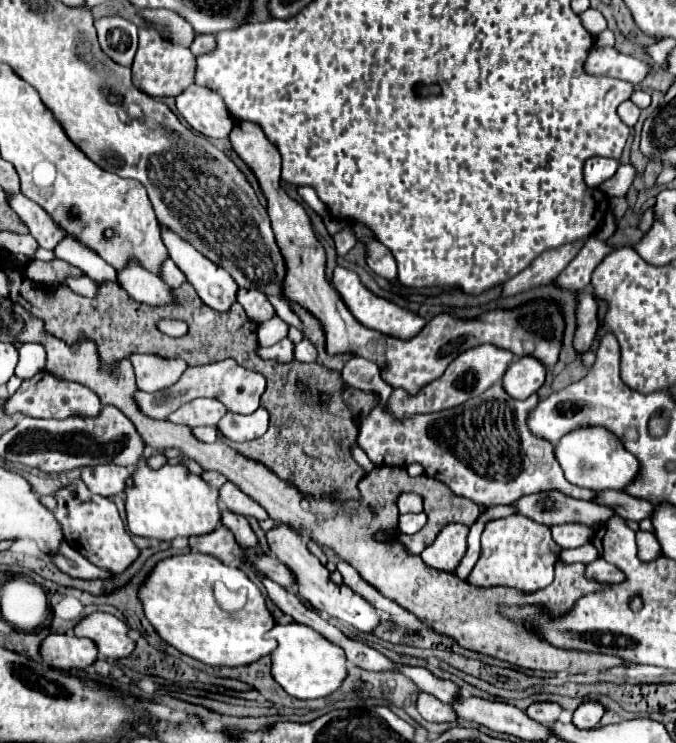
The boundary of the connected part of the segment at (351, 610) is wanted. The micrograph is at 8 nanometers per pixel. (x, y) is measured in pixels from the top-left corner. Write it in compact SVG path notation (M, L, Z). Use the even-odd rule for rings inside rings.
M279 524L271 532L267 532L267 542L269 542L271 554L279 562L289 566L289 570L293 572L295 582L297 582L297 594L303 600L307 600L317 612L327 612L329 616L355 626L359 632L373 632L381 624L381 618L377 616L375 608L367 600L361 600L361 596L357 596L349 586L335 584L331 580L331 572L307 550L303 538L297 536L297 532L293 528L289 528L285 524Z

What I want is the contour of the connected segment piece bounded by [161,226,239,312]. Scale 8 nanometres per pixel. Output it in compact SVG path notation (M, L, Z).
M161 226L161 234L163 234L163 242L169 250L169 258L179 266L179 270L183 270L183 274L187 276L187 280L193 284L193 288L197 290L199 298L213 310L219 312L229 312L229 308L237 302L237 290L239 286L235 284L235 280L217 264L213 264L209 258L201 256L201 252L197 252L193 246L189 246L183 238L179 238L177 234L173 234L171 230Z

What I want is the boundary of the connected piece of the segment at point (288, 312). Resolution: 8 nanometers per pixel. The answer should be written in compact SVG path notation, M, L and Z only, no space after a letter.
M269 296L269 302L273 304L273 308L275 308L275 312L277 312L279 318L283 318L289 326L295 326L297 330L303 330L303 322L301 322L301 318L289 308L287 302L283 302L283 300L275 298L275 296Z

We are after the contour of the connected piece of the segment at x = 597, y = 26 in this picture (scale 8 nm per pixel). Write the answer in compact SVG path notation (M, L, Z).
M587 8L585 12L579 14L581 22L583 22L583 28L589 32L589 34L597 34L597 32L603 32L607 28L607 22L603 18L603 14L599 10L593 10L593 8Z

